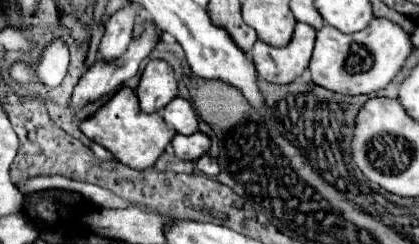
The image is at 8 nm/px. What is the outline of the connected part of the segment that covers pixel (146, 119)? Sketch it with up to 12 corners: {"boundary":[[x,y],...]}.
{"boundary":[[123,86],[81,132],[145,170],[175,132]]}

